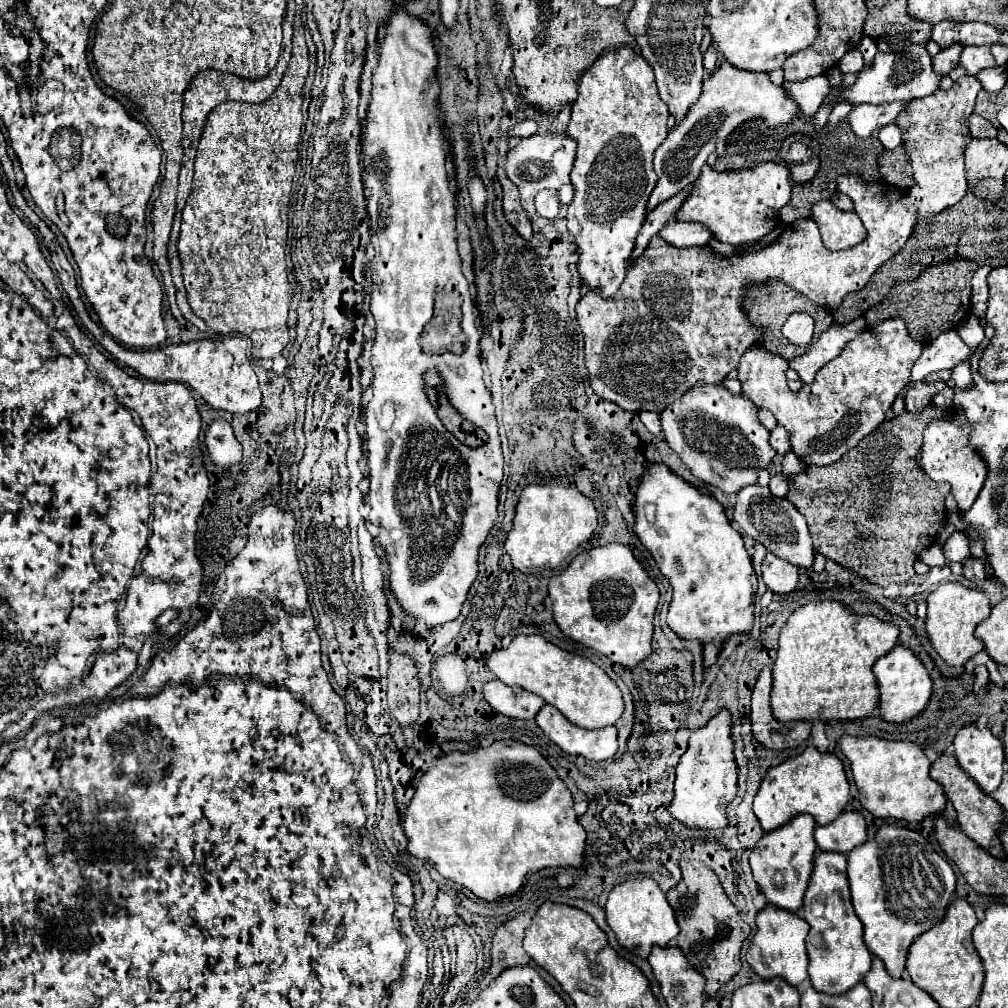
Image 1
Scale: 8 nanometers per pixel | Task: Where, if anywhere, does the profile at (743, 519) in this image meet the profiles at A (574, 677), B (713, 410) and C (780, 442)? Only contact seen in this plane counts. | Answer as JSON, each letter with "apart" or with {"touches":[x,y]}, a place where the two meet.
{"A":"apart","B":{"touches":[746,485]},"C":"apart"}

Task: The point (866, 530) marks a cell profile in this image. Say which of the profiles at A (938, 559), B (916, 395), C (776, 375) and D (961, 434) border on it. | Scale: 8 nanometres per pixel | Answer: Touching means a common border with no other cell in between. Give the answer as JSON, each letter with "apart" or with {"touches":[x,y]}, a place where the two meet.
{"A":{"touches":[925,548]},"B":{"touches":[918,409]},"C":{"touches":[848,451]},"D":{"touches":[934,421]}}

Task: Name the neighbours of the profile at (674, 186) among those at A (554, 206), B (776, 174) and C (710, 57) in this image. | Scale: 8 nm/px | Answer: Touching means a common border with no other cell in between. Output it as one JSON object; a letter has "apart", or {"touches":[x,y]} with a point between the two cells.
{"A":"apart","B":{"touches":[699,174]},"C":{"touches":[713,68]}}

